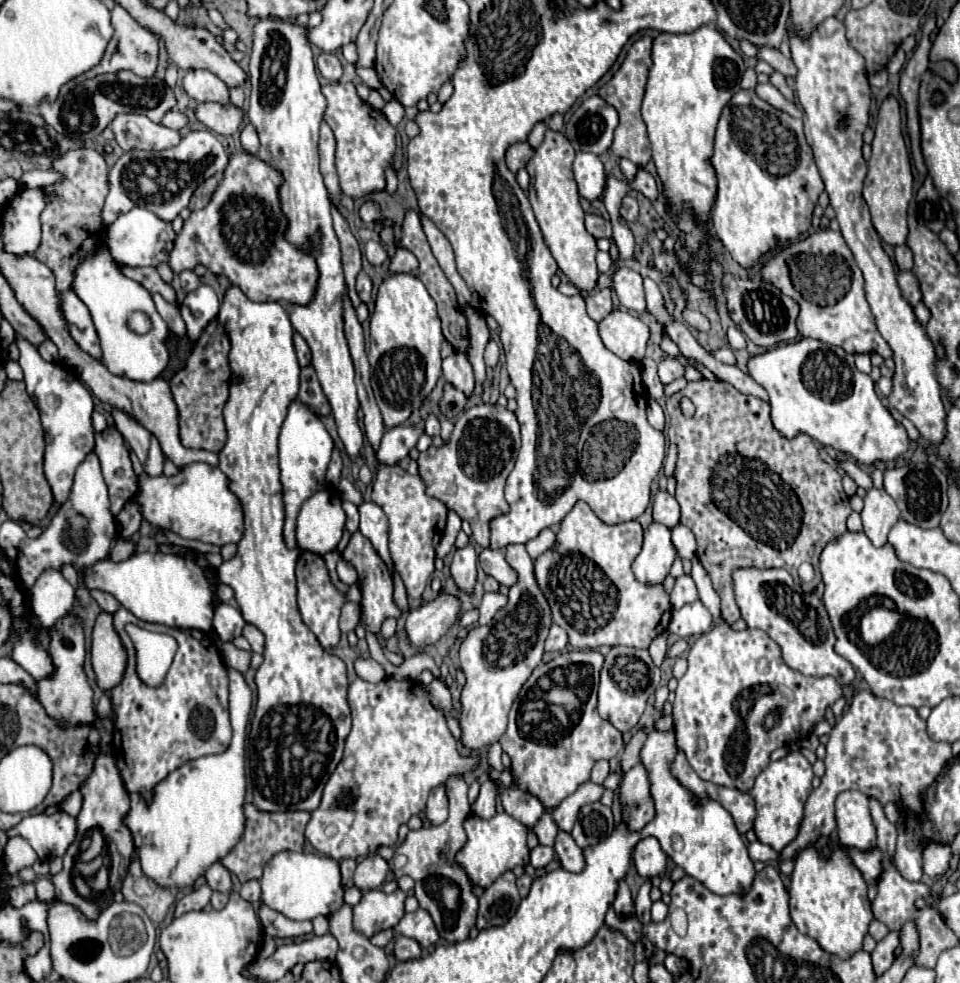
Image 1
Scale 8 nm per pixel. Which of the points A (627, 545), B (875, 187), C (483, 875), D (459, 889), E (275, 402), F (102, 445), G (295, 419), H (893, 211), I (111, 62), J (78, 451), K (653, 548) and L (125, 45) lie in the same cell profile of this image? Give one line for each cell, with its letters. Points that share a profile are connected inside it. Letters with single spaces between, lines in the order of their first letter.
A
B H
C
D
E
F
G
I L
J
K

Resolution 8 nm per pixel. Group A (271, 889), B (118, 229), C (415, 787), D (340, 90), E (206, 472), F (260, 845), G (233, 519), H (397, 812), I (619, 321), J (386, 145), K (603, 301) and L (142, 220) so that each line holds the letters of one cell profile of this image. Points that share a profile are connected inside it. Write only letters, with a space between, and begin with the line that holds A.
A
B L
C H
D J
E G
F
I
K

